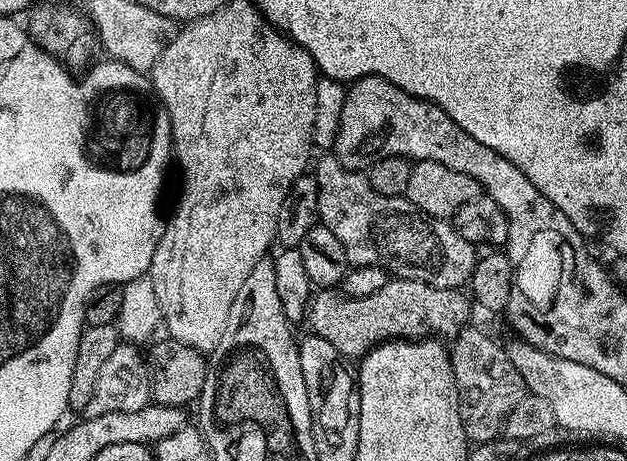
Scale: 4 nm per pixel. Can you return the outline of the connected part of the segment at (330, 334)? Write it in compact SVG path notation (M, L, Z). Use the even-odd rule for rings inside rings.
M392 277L385 288L377 288L377 292L360 298L350 297L335 288L316 289L305 322L311 325L314 334L329 340L344 358L359 360L374 346L388 340L418 340L432 336L454 339L472 321L471 310L472 299L462 289L433 288L417 280Z

